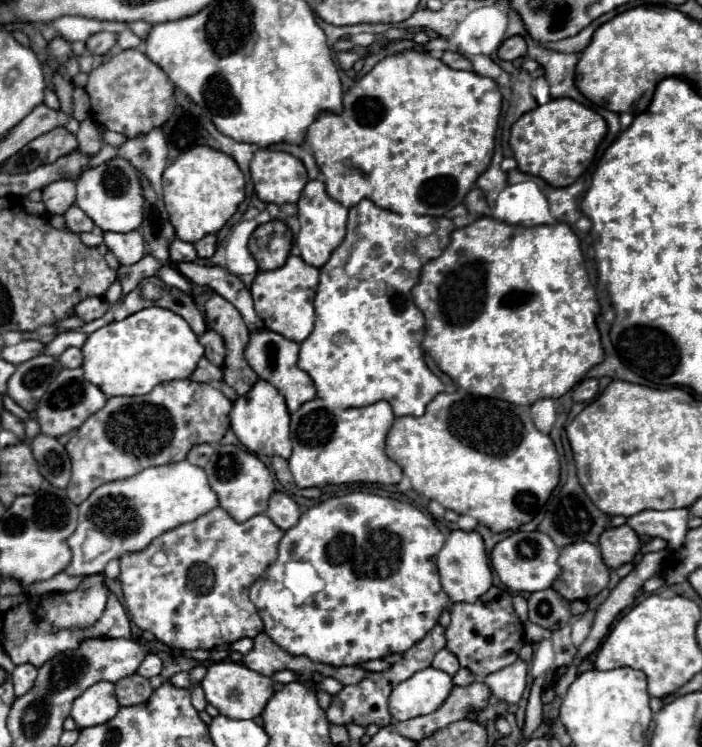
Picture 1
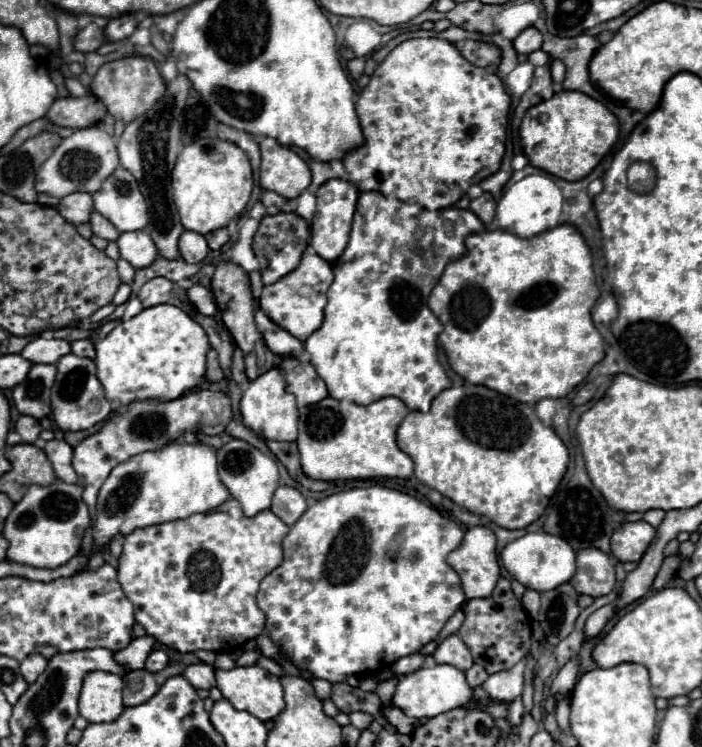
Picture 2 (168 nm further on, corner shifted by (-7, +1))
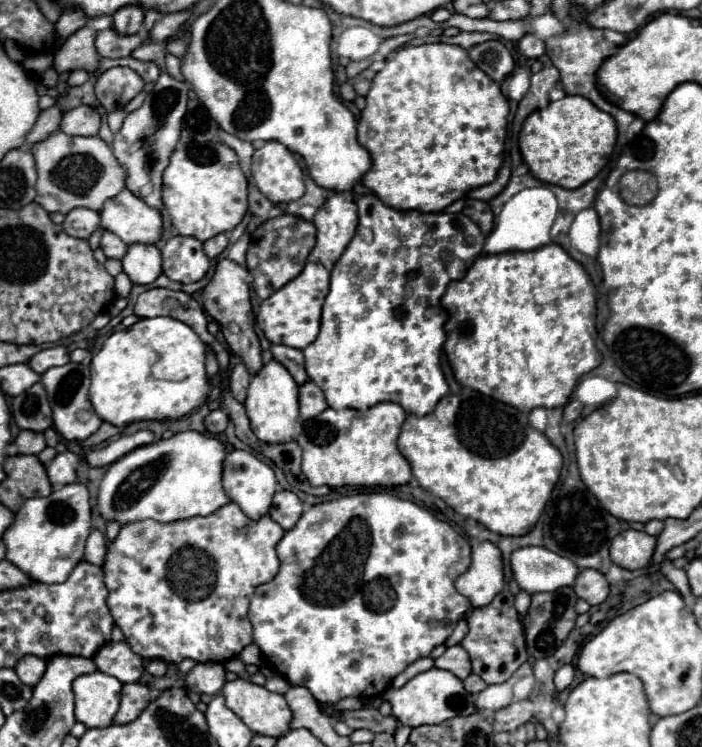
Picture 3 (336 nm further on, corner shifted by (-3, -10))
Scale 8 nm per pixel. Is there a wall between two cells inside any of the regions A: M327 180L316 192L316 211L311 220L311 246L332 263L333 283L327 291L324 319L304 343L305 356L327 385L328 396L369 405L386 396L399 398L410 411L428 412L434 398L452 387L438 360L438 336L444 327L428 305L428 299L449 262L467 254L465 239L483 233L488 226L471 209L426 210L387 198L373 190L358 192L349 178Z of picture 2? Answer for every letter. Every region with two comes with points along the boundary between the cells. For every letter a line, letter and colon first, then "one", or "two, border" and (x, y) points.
A: two, border (359, 193), (348, 242), (334, 263)

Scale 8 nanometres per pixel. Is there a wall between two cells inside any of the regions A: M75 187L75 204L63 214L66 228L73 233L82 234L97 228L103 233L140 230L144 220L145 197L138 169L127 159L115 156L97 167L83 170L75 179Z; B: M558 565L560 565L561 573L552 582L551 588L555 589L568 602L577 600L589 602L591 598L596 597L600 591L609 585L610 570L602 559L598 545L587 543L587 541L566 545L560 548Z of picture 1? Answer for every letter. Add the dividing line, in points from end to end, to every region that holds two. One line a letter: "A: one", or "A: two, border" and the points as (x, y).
A: two, border (74, 204), (87, 216), (97, 227)
B: one

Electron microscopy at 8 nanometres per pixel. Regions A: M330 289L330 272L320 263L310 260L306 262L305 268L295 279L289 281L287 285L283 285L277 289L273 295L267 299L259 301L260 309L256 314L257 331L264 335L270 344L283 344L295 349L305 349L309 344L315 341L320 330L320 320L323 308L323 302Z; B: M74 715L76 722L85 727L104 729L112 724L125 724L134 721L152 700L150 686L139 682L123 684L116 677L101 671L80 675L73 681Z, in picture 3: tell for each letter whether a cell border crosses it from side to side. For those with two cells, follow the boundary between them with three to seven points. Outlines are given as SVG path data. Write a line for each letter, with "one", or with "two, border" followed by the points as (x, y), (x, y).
A: one
B: two, border (124, 684), (120, 691), (118, 708), (112, 718), (114, 723)

